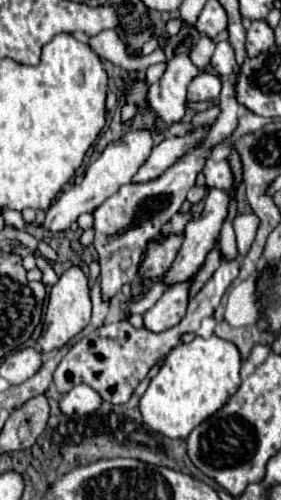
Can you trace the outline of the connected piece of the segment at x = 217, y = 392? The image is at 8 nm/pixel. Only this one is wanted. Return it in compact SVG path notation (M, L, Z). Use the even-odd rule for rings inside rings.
M216 335L210 339L196 337L192 343L176 345L140 399L144 423L172 439L186 439L194 427L224 407L238 391L240 367L242 359L238 347Z

